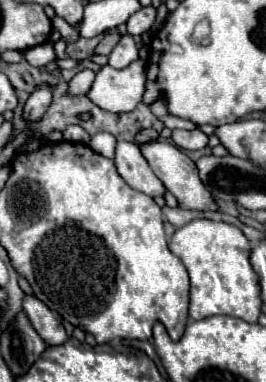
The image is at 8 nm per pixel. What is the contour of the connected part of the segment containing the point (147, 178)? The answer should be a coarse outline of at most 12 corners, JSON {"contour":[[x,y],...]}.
{"contour":[[119,141],[119,175],[149,197],[163,197],[165,185],[147,167],[139,145]]}

